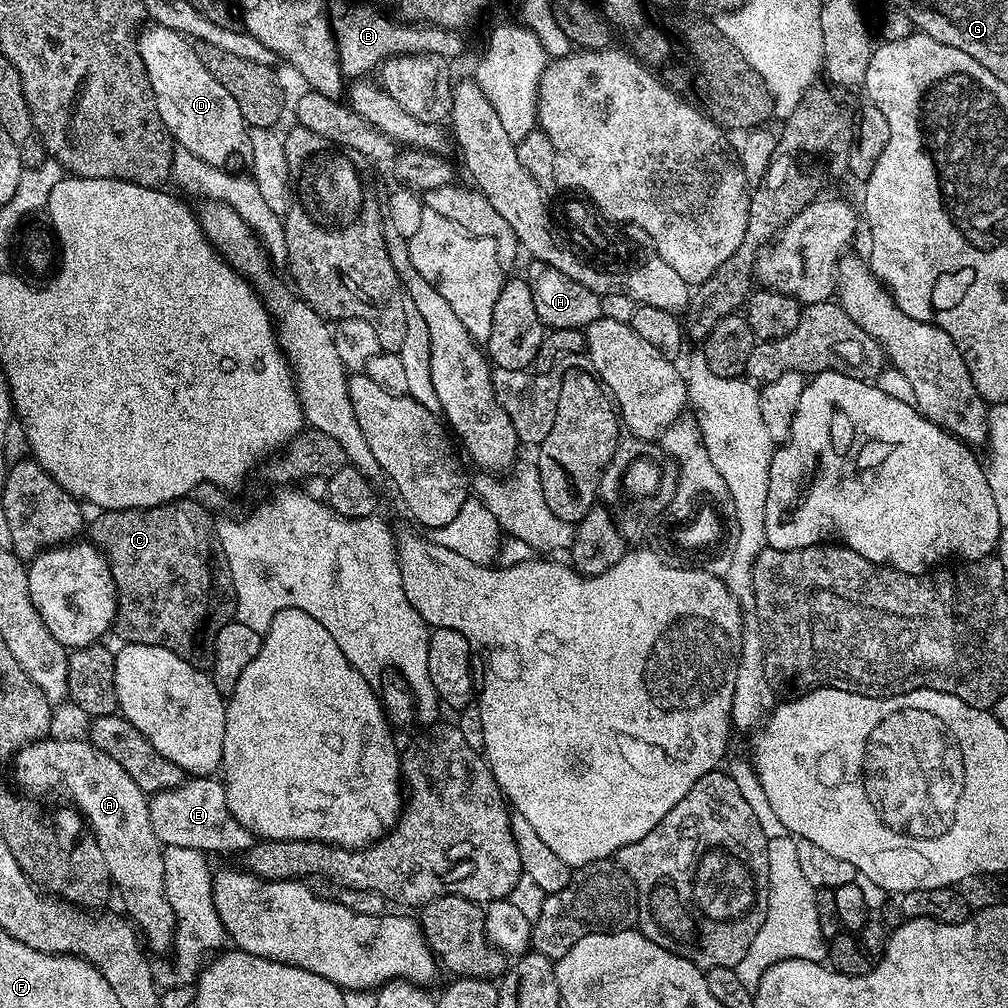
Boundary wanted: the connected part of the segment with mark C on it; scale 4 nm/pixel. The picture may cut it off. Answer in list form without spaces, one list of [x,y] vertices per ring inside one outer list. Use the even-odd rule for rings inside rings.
[[[196,498],[173,500],[156,508],[109,508],[95,513],[86,532],[108,563],[116,587],[114,632],[129,644],[162,646],[178,658],[204,670],[212,659],[212,640],[222,626],[233,623],[236,614],[235,588],[220,549],[214,520]]]

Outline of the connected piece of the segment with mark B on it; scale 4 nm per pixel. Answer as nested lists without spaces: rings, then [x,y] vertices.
[[[368,4],[350,8],[331,17],[332,35],[335,38],[341,71],[347,79],[361,79],[394,56],[436,56],[454,60],[460,57],[466,48],[464,34],[457,29],[396,20]]]

